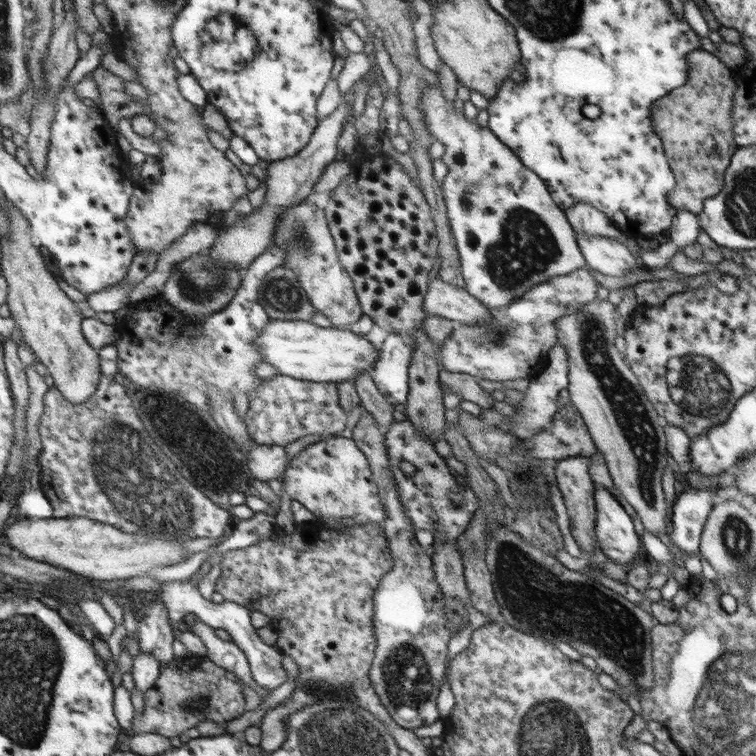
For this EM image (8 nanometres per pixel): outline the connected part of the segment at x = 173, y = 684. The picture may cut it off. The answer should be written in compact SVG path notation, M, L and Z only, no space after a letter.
M182 658L159 663L160 674L144 696L144 712L135 712L132 729L136 734L156 733L166 738L178 737L199 721L224 723L245 713L245 697L239 678L212 661L190 660L188 672L182 672Z

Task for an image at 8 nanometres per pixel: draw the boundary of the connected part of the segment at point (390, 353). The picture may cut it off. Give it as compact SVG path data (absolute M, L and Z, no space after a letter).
M392 332L384 340L380 355L370 370L378 392L386 402L406 405L409 392L409 362L414 338L404 332Z

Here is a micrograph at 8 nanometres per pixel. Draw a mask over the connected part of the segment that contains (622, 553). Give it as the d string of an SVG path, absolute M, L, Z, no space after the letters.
M604 487L595 490L595 534L601 551L615 564L626 565L642 552L642 542L634 532L630 516Z

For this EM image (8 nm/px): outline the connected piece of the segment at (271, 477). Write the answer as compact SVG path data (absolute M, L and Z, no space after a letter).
M256 444L246 455L251 474L261 482L277 482L288 464L285 446Z

